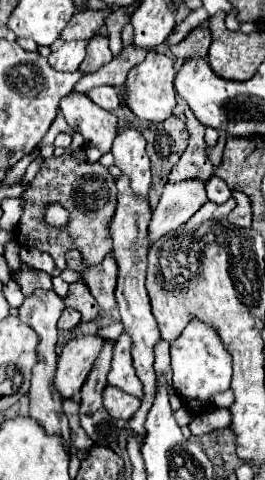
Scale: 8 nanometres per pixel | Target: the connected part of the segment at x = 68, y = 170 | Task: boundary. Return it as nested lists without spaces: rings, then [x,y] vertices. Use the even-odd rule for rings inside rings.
[[[83,150],[77,154],[65,152],[59,158],[53,156],[49,160],[43,160],[35,180],[21,194],[21,200],[25,202],[25,206],[23,206],[23,216],[17,224],[17,230],[19,230],[17,242],[21,246],[39,248],[51,254],[59,270],[67,270],[65,256],[71,250],[79,250],[83,264],[93,266],[101,262],[105,254],[111,252],[107,224],[115,214],[115,202],[117,202],[115,196],[117,196],[115,180],[109,176],[107,168],[101,166],[99,162],[95,164],[85,162]],[[51,202],[59,202],[61,206],[65,206],[65,210],[69,210],[69,226],[65,230],[53,230],[53,226],[45,222],[41,210],[45,210],[45,206],[49,206]]]

